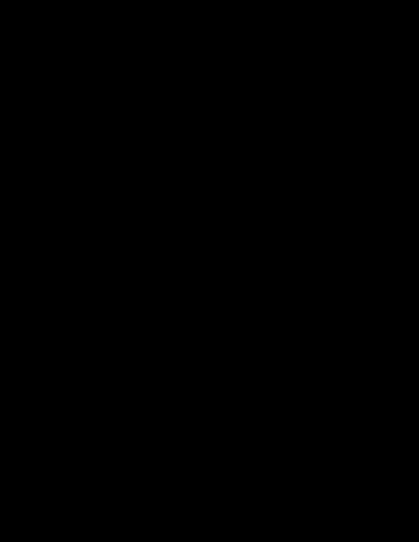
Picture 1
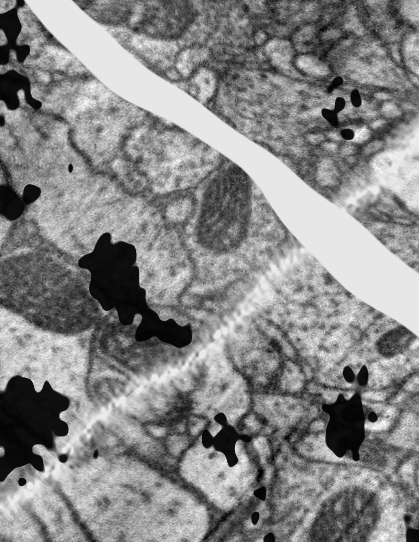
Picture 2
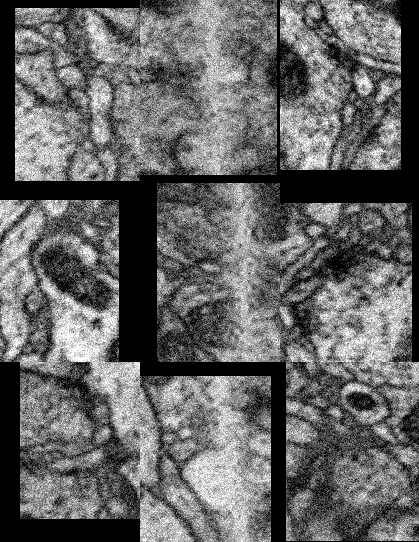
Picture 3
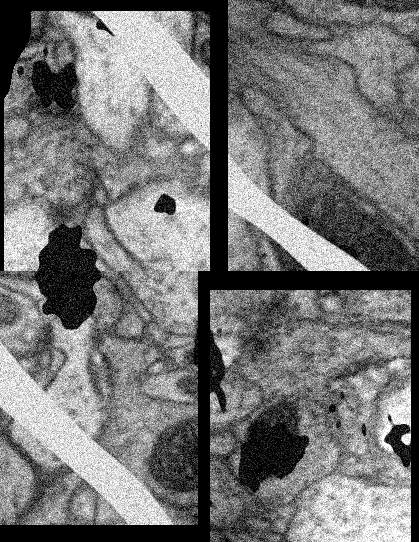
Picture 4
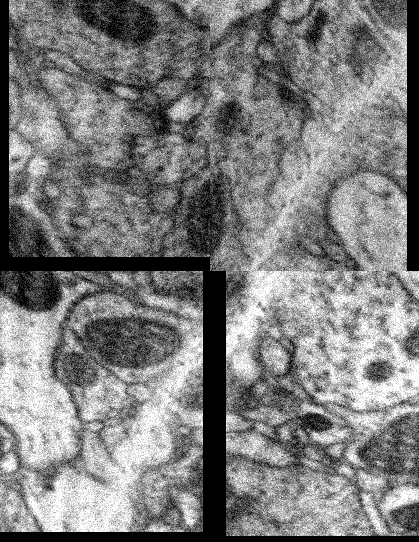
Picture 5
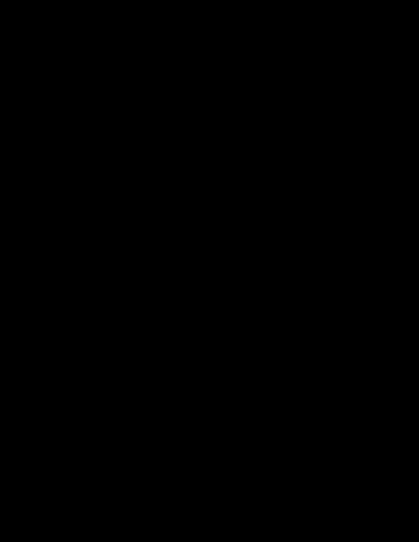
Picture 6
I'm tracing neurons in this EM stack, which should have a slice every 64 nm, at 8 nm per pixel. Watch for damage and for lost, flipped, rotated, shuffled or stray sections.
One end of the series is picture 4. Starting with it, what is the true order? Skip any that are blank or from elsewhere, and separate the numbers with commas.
4, 2, 5, 3

